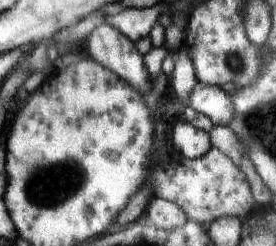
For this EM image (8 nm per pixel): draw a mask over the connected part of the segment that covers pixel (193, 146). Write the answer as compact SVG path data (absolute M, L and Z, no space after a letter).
M181 118L180 122L176 122L170 136L173 150L180 151L182 156L190 160L202 158L212 146L208 132L194 127Z

